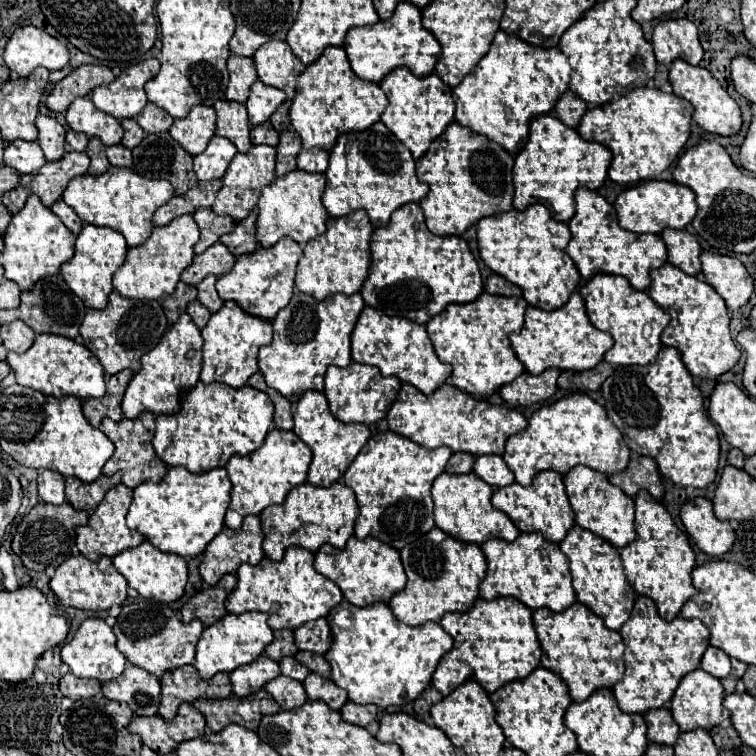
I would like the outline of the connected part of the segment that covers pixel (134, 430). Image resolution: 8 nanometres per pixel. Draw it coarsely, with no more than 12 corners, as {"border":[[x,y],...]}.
{"border":[[104,418],[100,430],[116,452],[104,476],[122,472],[136,488],[160,482],[168,468],[156,460],[156,418]]}

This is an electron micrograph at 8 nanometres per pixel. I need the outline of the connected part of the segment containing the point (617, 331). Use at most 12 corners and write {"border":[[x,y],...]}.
{"border":[[622,276],[580,286],[590,322],[614,338],[604,356],[646,366],[670,316]]}

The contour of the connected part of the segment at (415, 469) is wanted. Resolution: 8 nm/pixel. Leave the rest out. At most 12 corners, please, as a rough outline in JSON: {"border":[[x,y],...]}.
{"border":[[374,434],[344,474],[354,536],[396,550],[432,530],[450,448]]}

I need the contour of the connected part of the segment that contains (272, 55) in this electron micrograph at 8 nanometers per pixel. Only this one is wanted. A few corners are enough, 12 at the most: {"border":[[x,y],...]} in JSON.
{"border":[[270,40],[252,58],[264,84],[296,96],[304,64],[288,42]]}

